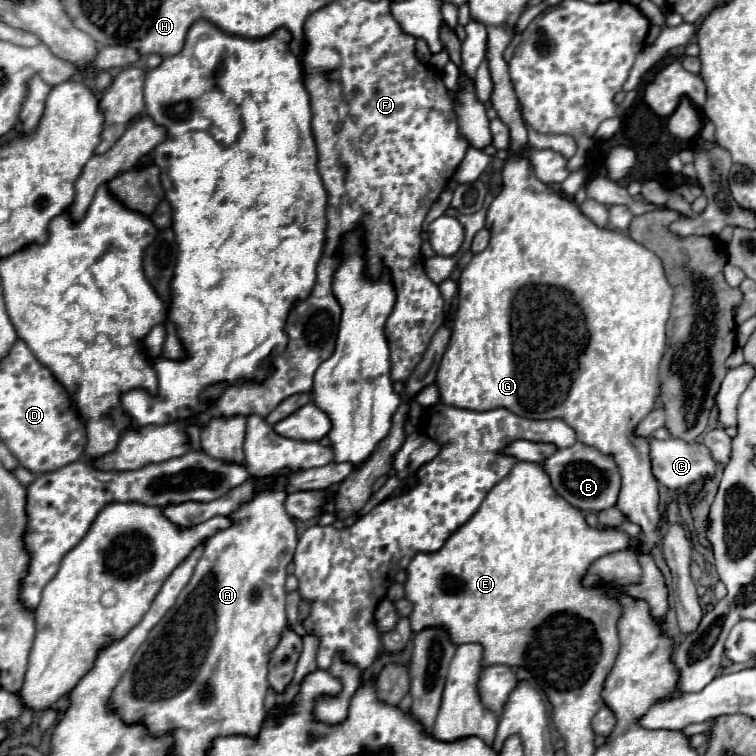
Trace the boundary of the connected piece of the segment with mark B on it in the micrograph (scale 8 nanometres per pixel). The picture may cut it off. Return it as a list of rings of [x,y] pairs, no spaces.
[[[576,442],[570,448],[558,450],[550,460],[546,460],[544,468],[550,474],[550,480],[556,492],[584,512],[600,512],[600,510],[612,508],[618,500],[620,470],[618,470],[618,464],[614,462],[614,456],[610,454],[602,454],[596,448]]]

